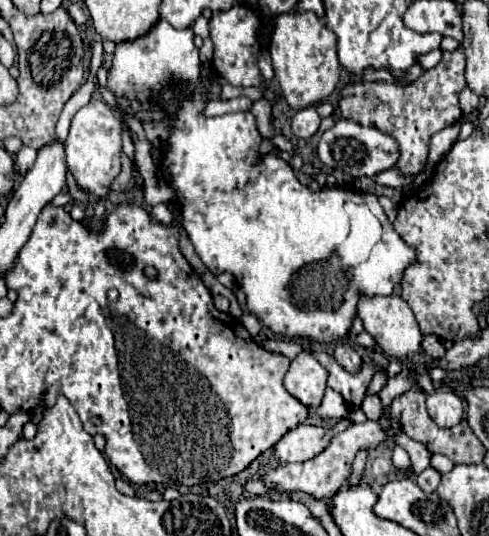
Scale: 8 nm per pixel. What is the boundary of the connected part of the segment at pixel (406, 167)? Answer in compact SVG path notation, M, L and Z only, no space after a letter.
M456 49L456 51L444 51L442 61L434 69L424 71L416 81L408 85L388 83L388 81L374 81L374 83L352 81L344 85L338 93L340 115L344 115L350 121L358 121L364 127L376 125L380 131L392 135L400 149L396 169L402 171L404 177L412 177L426 165L430 137L440 129L454 125L462 119L458 95L466 87L464 65L466 65L464 49Z

